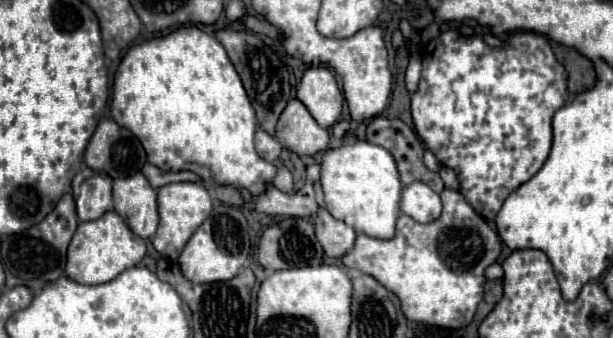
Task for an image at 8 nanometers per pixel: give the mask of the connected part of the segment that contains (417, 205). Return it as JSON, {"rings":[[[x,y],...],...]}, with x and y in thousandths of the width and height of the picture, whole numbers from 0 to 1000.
{"rings":[[[677,536],[677,541],[667,541],[657,553],[651,612],[661,636],[674,642],[684,660],[710,654],[719,636],[716,577],[687,536]]]}

